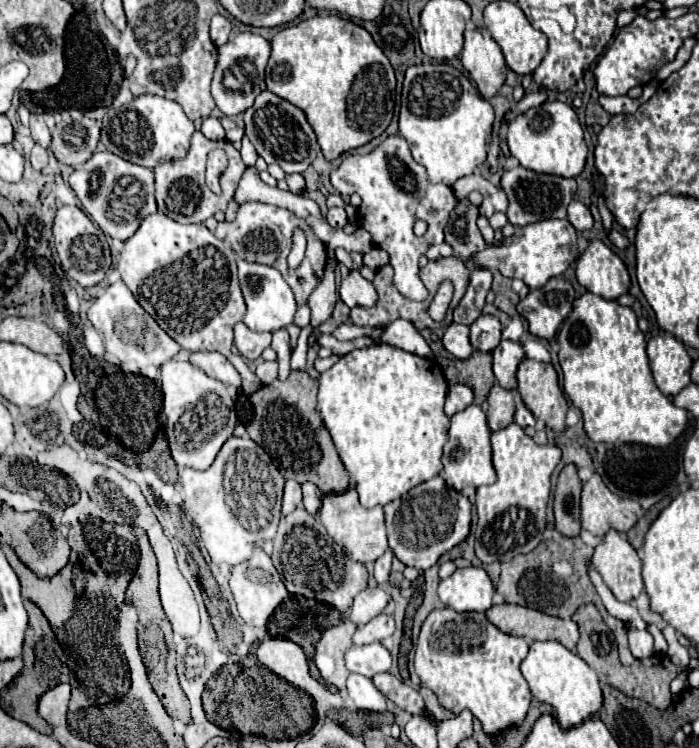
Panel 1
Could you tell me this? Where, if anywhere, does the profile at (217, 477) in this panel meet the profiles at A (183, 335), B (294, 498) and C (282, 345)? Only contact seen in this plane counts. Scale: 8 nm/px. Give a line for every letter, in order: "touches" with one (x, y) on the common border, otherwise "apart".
A: apart
B: touches (281, 497)
C: apart

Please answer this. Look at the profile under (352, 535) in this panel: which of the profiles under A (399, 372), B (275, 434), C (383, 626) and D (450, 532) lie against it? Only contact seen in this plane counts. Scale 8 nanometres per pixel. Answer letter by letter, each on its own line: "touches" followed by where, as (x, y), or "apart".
A: touches (361, 503)
B: touches (337, 492)
C: apart
D: touches (385, 528)

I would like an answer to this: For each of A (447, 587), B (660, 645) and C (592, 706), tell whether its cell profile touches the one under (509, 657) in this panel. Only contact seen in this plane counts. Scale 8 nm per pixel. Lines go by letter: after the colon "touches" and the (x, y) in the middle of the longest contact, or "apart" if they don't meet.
A: touches (463, 611)
B: apart
C: touches (522, 673)

